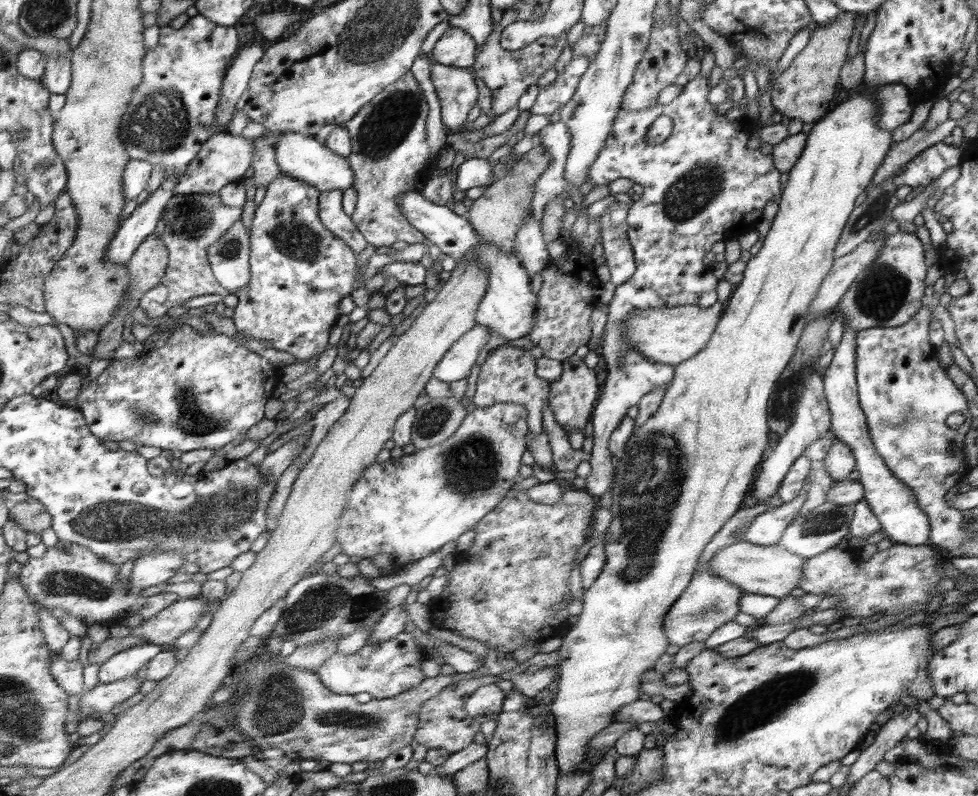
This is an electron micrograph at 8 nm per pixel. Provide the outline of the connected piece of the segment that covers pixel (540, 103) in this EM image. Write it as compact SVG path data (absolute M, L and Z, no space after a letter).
M586 56L573 57L564 71L548 87L539 88L535 104L529 110L531 114L550 116L556 109L562 108L574 96L581 76L586 72L590 60Z

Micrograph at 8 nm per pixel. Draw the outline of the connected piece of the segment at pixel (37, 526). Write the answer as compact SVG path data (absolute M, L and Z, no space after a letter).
M28 497L23 502L16 503L9 510L9 518L14 518L22 530L41 534L53 526L54 519L40 500Z

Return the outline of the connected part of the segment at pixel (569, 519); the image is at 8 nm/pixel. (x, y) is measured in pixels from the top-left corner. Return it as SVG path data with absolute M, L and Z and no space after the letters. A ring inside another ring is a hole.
M565 488L563 494L563 500L556 505L548 505L547 503L537 503L532 501L525 490L512 490L504 497L504 502L492 513L488 513L479 525L476 527L476 536L474 538L473 545L466 550L466 554L470 554L464 562L454 565L454 568L450 572L447 572L448 582L442 590L442 594L436 599L432 598L428 605L430 605L430 612L432 613L433 624L452 632L459 634L460 636L467 636L468 638L474 638L479 640L483 644L486 644L487 648L502 648L509 654L509 656L519 648L520 646L544 646L544 642L548 642L548 638L552 638L556 635L561 635L562 630L568 627L568 618L572 618L572 602L576 602L576 590L572 590L572 570L576 570L574 566L574 557L576 554L580 554L580 548L586 544L586 542L592 542L592 524L593 516L599 502L594 496L588 494L585 490L571 490ZM476 592L485 592L486 597L480 601L477 601L474 596Z

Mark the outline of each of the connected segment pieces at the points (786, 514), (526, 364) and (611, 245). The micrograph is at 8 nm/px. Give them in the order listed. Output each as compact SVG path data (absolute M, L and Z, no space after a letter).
M809 485L804 486L802 493L800 493L800 496L794 501L786 502L778 507L772 507L766 512L758 514L758 516L748 524L748 528L744 531L743 539L746 542L756 543L758 546L778 545L778 541L780 541L780 537L784 535L786 527L788 527L788 525L794 521L796 515L802 511L802 505L804 504L804 501L806 501L803 496L805 496L805 488L807 488L807 486Z
M498 346L493 349L482 366L477 378L476 391L471 400L471 406L486 407L500 404L500 402L523 403L532 416L532 434L543 433L542 405L551 396L551 382L538 375L538 362L528 354L528 350Z
M618 202L600 217L602 248L612 275L610 283L615 288L631 281L638 269L634 248L627 236L629 213L630 207Z

